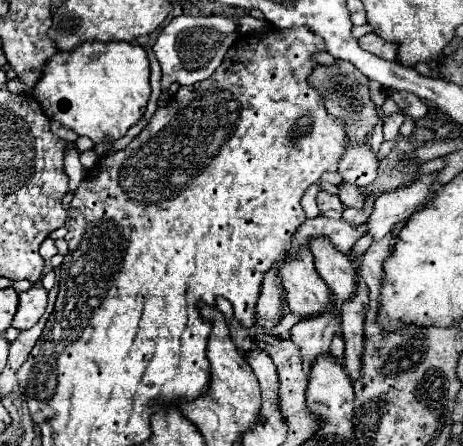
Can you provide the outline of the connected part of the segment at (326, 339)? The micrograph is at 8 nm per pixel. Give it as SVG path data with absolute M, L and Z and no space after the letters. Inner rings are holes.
M320 315L312 319L302 319L292 327L292 343L300 349L300 359L304 365L312 367L316 359L330 353L330 341L340 329L340 319L334 315Z

